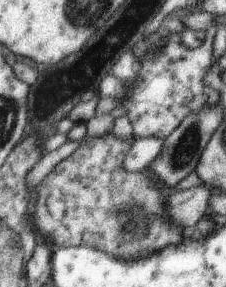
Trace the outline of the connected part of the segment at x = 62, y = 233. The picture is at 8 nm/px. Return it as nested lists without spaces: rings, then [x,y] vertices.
[[[109,133],[102,138],[88,139],[81,142],[81,146],[65,160],[62,160],[52,170],[42,183],[38,186],[35,191],[35,200],[32,206],[32,222],[34,222],[34,228],[36,228],[39,239],[44,240],[52,244],[54,249],[60,247],[70,247],[70,246],[81,246],[89,245],[90,247],[95,247],[97,250],[106,252],[107,254],[113,255],[114,257],[122,257],[123,259],[129,259],[130,257],[140,257],[143,255],[148,255],[152,251],[156,251],[165,248],[167,245],[179,243],[184,240],[185,235],[189,235],[189,231],[180,229],[177,225],[170,223],[165,216],[165,197],[160,194],[156,189],[154,183],[146,178],[148,172],[146,173],[130,173],[123,168],[123,161],[125,160],[125,155],[130,151],[133,146],[135,138],[134,136],[126,142],[118,139],[114,134]]]

